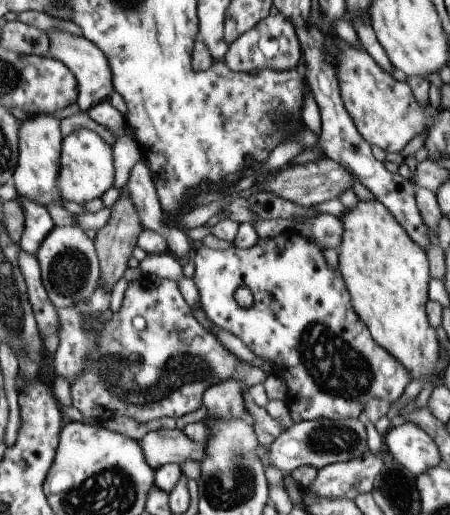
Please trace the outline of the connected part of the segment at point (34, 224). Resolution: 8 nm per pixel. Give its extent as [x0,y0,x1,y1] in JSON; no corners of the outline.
[16,193,54,255]

